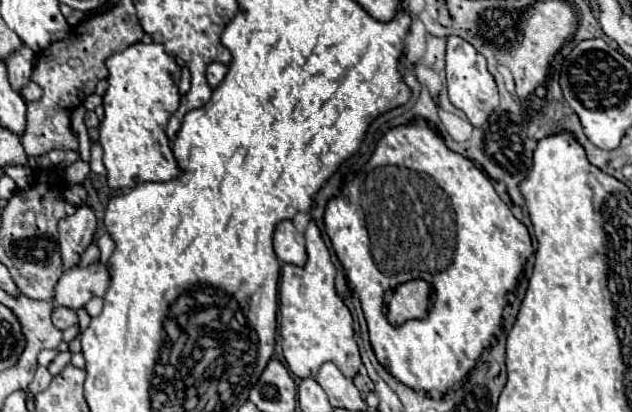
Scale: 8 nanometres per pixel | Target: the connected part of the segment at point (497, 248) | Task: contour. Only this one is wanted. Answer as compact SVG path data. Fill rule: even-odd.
M408 123L384 133L364 165L362 177L364 185L346 185L338 197L328 201L324 213L326 233L346 271L348 283L362 303L370 343L378 361L400 383L414 391L446 391L476 367L482 351L500 327L506 295L516 287L518 275L532 253L530 233L498 197L490 177L470 159L450 151L428 127ZM410 279L428 281L434 289L436 301L424 319L406 321L394 327L382 313L382 295L386 289Z

